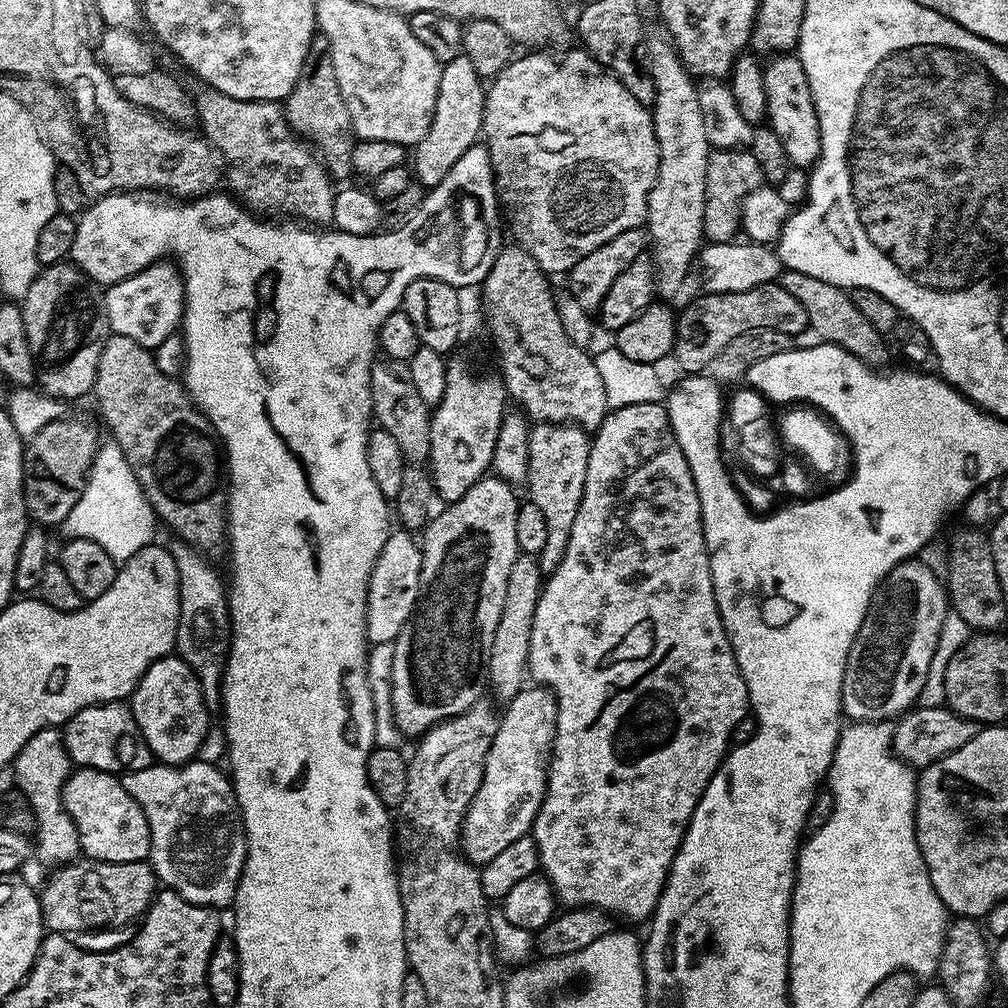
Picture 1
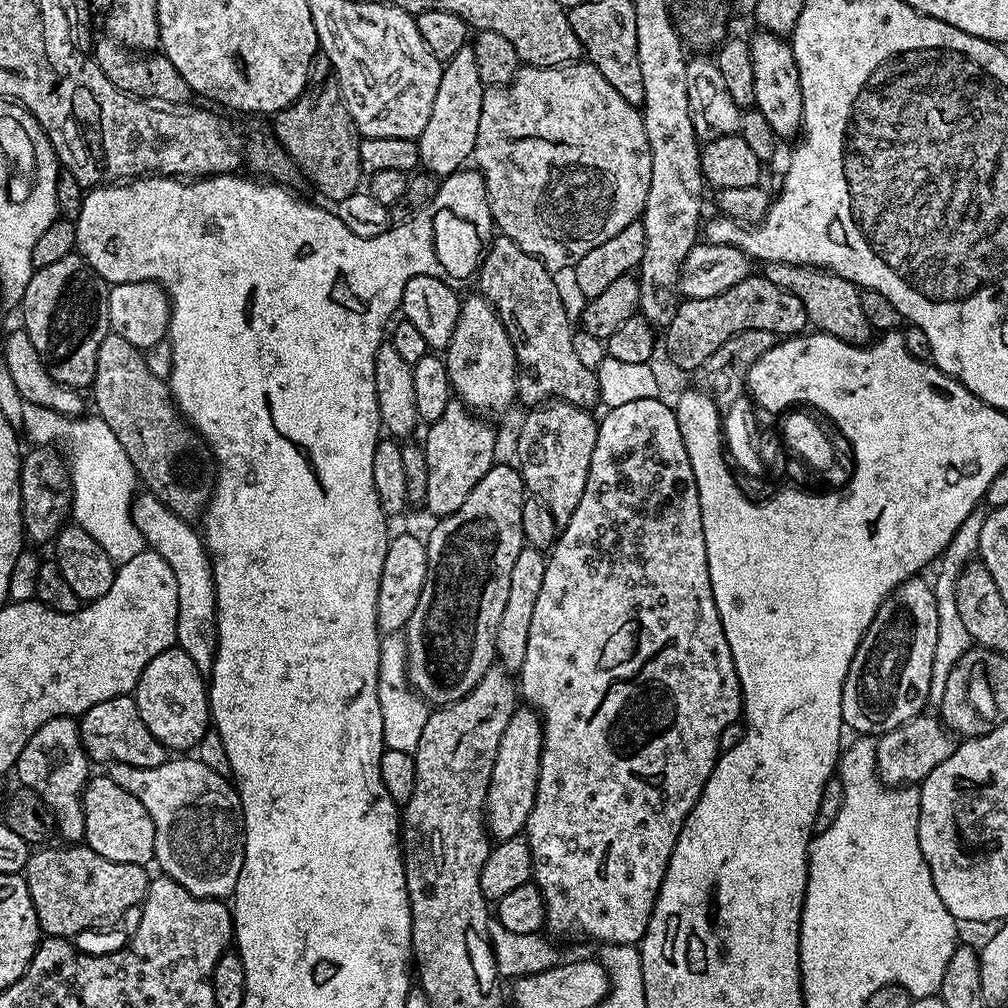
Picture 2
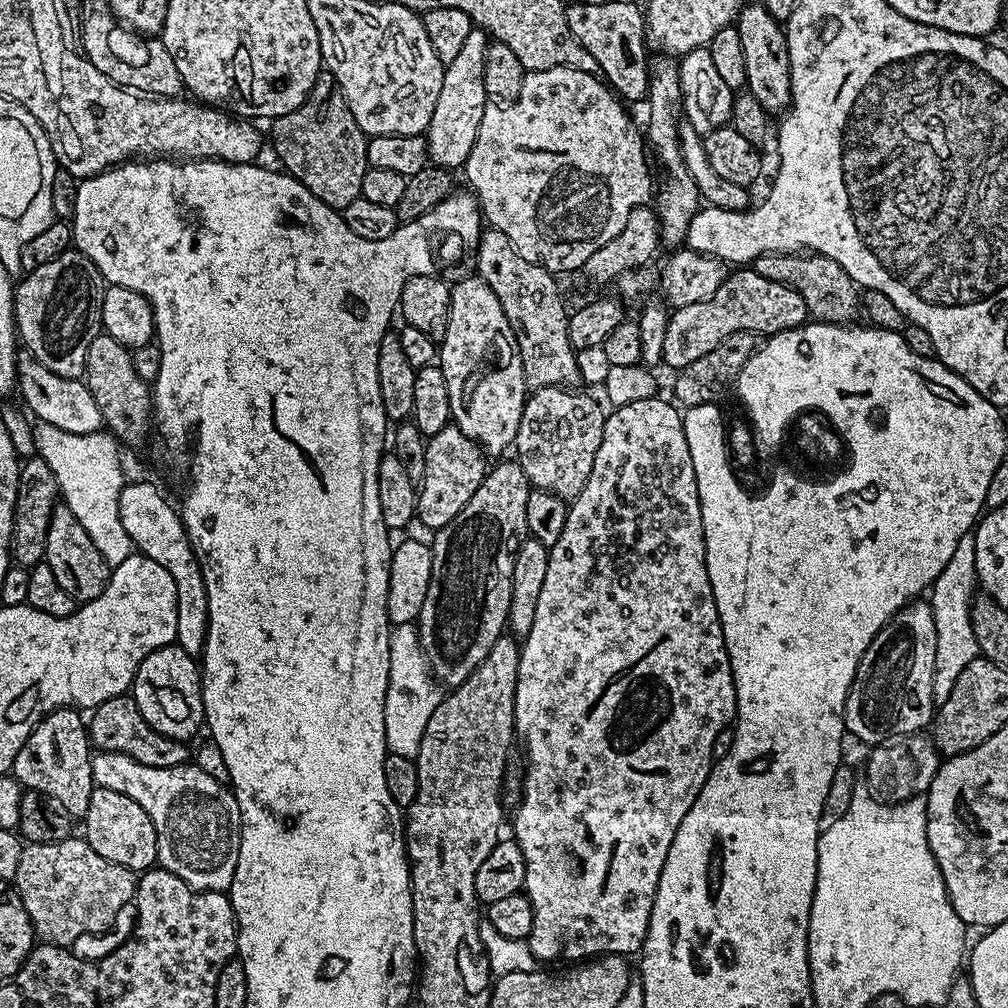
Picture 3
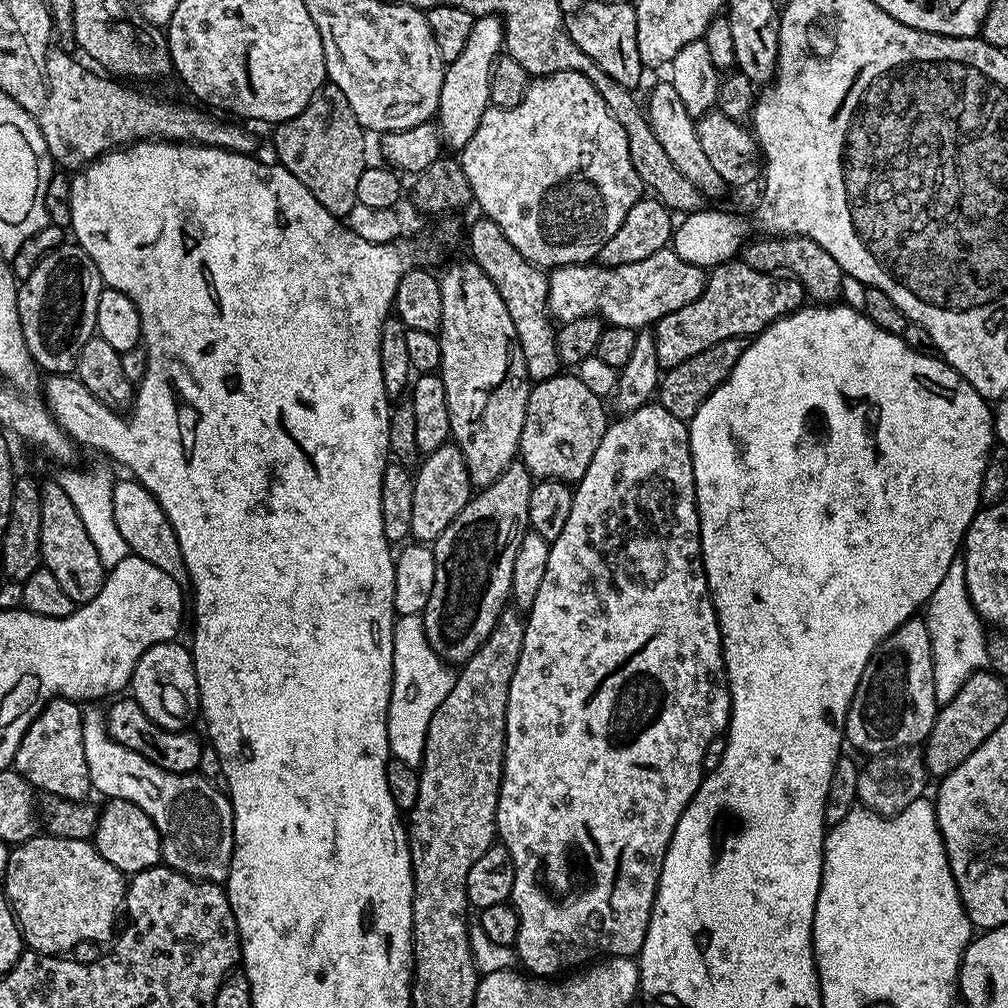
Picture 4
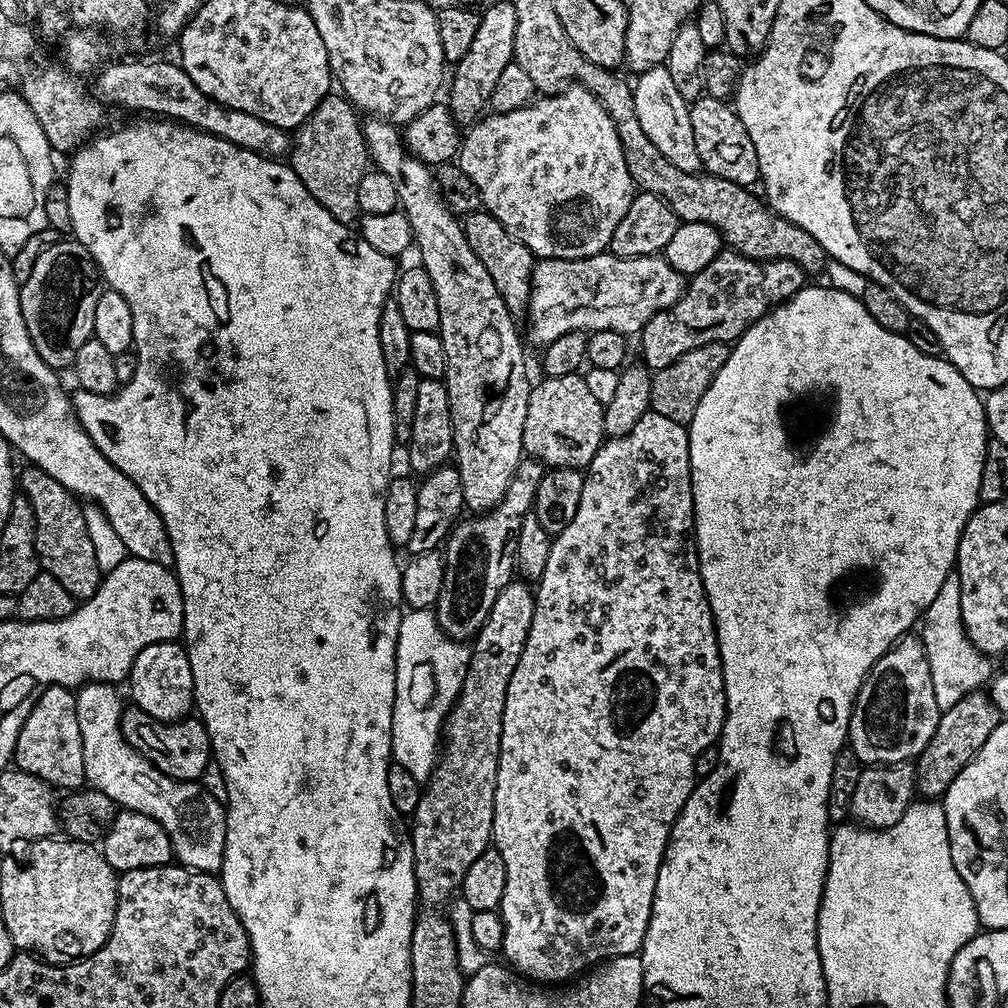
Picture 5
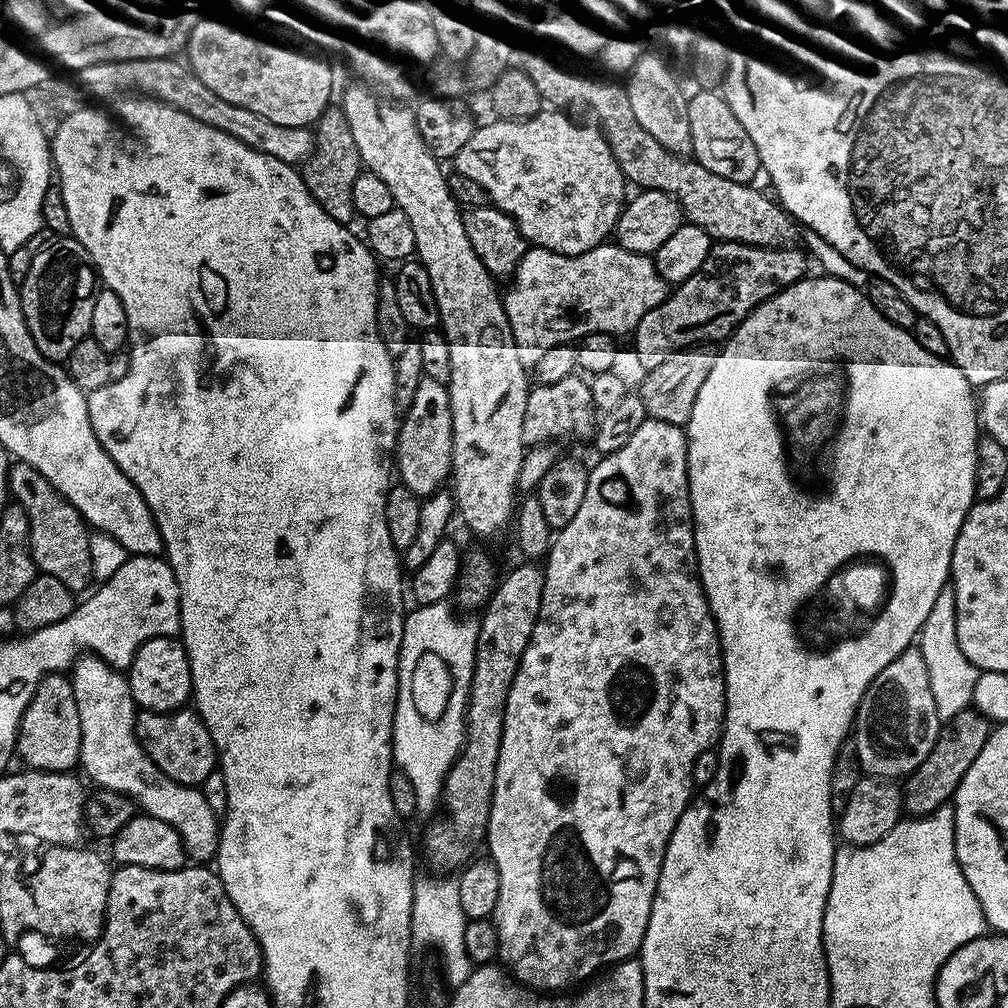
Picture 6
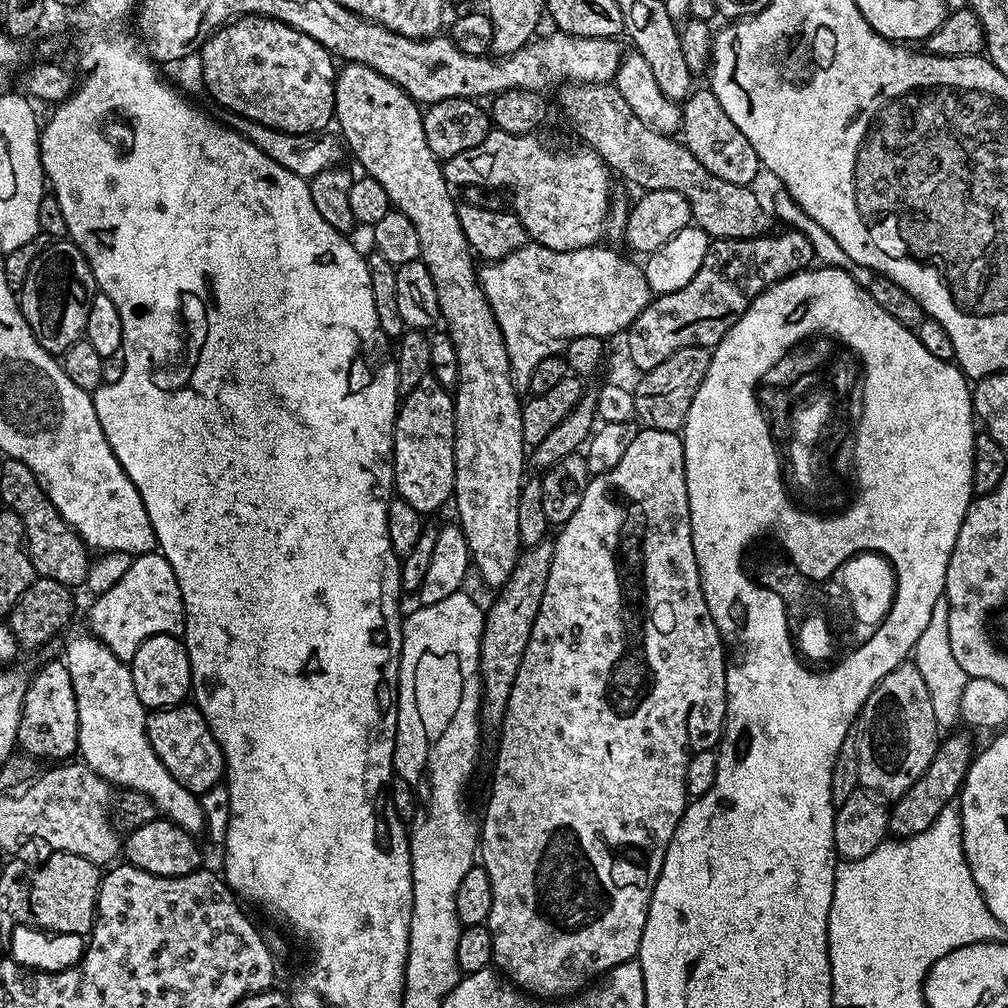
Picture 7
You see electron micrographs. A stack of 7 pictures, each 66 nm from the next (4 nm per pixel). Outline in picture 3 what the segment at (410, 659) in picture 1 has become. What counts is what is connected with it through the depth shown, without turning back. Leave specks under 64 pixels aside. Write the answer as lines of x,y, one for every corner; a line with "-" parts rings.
515,459
503,460
499,461
501,464
497,468
487,469
482,486
474,490
470,502
466,502
466,506
462,506
462,510
458,510
458,514
446,522
446,526
435,529
433,536
436,537
430,540
433,568
418,619
418,631
424,638
440,636
436,640
444,655
440,664
448,672
467,673
474,664
474,660
468,657
472,652
472,636
495,638
505,631
508,623
514,558
522,537
528,531
526,498
530,485
522,466

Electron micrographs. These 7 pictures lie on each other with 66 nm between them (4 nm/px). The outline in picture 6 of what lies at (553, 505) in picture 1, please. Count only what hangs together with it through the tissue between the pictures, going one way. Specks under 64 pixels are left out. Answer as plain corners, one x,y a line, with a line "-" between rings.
574,374
562,382
536,384
526,398
526,418
522,418
522,438
525,445
555,445
556,440
593,439
598,427
598,411
592,402
589,381

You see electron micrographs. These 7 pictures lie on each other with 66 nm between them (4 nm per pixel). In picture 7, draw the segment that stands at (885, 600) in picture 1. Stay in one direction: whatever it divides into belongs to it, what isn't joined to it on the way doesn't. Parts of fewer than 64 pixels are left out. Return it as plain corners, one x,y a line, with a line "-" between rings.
905,662
890,670
890,674
886,674
886,678
882,678
882,682
874,686
870,698
866,698
862,703
863,711
858,717
860,788
885,801
894,802
922,778
936,753
938,727
934,718
934,706
931,705
930,690
926,688
926,681
915,662

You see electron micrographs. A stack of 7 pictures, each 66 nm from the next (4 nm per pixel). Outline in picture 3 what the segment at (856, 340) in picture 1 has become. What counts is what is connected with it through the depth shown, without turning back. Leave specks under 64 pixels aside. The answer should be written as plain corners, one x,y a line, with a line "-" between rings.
768,252
754,261
754,270
762,274
762,278
770,278
798,290
813,321
822,324
852,324
855,316
861,315
861,289
850,278
850,274
846,274
846,270
834,262
834,258
823,256
821,252

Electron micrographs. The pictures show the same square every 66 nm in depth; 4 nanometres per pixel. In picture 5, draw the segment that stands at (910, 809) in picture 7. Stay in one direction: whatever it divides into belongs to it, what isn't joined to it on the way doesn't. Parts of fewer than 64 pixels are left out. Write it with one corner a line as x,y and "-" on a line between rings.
977,690
969,692
960,702
950,709
941,711
940,721
934,730
934,738
922,750
922,754
916,757
914,767
916,769
916,791
924,798
943,797
944,791
962,774
962,770
982,750
982,742
994,734
994,730
1000,725
1002,713
998,706
994,706
991,695
987,691

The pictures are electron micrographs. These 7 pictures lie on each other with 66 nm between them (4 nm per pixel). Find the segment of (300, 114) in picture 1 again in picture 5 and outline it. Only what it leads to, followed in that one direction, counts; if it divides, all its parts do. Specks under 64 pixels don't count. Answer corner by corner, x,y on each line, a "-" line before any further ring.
329,94
300,123
290,140
290,167
294,174
298,174
302,186
306,186
306,190
310,190
314,199
330,210
338,222
347,225
361,215
358,182
362,182
362,174
370,168
368,143
364,140
362,120
359,118
357,109
347,96

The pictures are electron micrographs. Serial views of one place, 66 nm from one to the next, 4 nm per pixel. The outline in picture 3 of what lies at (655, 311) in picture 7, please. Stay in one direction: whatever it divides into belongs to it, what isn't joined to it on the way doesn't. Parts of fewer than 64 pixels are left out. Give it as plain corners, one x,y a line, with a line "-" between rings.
744,266
729,271
722,286
718,286
710,298
677,308
669,315
662,345
663,363
669,364
672,370
679,370
702,358
702,354
710,354
710,350
714,350
722,338
730,338
730,334
785,332
800,327
808,319
806,302
802,302
802,294
798,294
798,290
788,284
762,278
762,274

